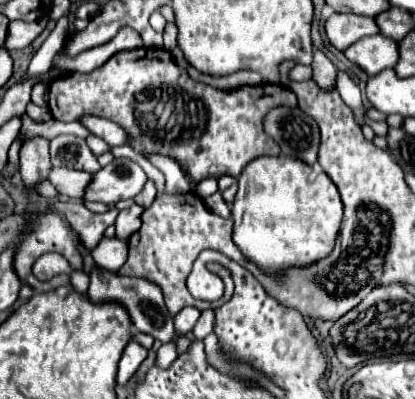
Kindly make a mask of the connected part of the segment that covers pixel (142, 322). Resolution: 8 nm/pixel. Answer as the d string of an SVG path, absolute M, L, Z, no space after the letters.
M93 266L91 272L89 272L89 278L91 278L91 284L89 284L87 294L93 302L107 302L107 300L121 302L127 308L127 312L131 316L131 322L133 322L133 328L137 332L149 334L159 342L169 342L169 340L177 338L175 332L173 332L173 316L167 310L167 306L163 302L163 294L161 294L159 286L155 286L155 282L147 282L147 278L121 276L117 272L105 270L101 266Z

